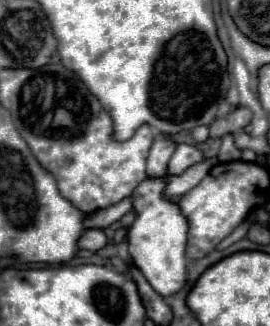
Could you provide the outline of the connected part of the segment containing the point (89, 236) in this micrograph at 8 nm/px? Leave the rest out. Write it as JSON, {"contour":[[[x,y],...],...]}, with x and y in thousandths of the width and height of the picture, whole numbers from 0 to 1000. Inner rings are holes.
{"contour":[[[315,706],[307,712],[307,724],[293,730],[293,742],[285,742],[285,755],[293,761],[315,761],[315,767],[367,767],[374,755],[389,755],[396,748],[396,730],[389,730],[389,718],[381,718],[381,706]]]}

